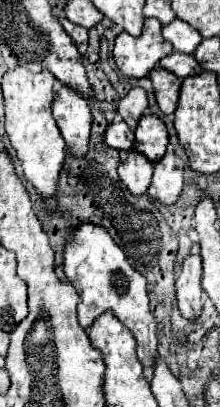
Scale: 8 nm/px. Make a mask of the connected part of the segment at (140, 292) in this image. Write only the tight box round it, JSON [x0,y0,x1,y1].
[63,221,157,379]

